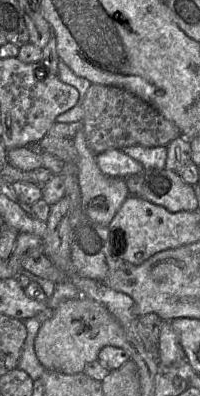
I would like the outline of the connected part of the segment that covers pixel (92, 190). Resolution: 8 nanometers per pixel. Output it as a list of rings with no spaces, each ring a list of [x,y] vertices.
[[[82,127],[74,136],[74,144],[78,154],[78,179],[83,210],[95,223],[108,226],[130,195],[127,184],[123,178],[102,173],[96,155],[87,145]]]

